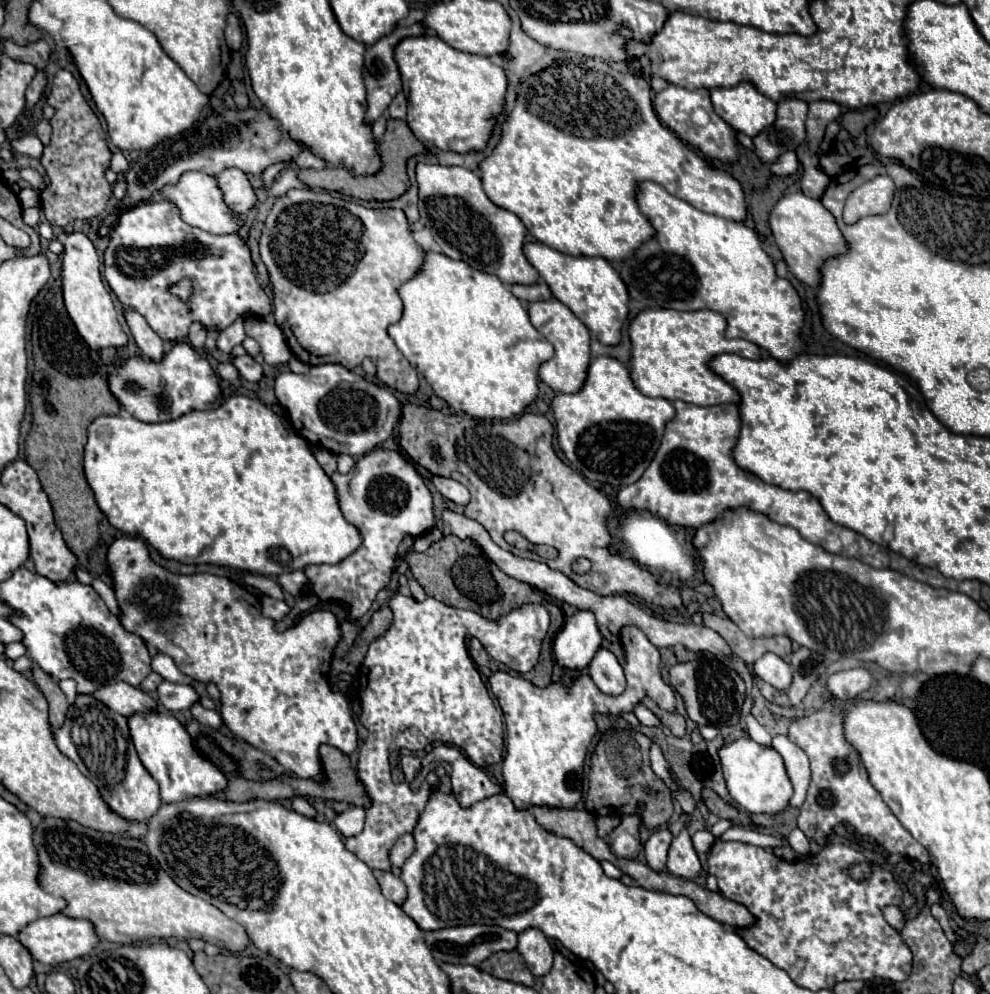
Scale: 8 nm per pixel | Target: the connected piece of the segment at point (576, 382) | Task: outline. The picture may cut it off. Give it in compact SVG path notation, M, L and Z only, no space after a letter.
M545 300L545 302L533 302L529 304L529 316L533 326L555 346L555 356L541 364L539 378L551 386L555 392L573 394L579 392L587 380L587 368L591 362L591 336L589 328L559 300Z

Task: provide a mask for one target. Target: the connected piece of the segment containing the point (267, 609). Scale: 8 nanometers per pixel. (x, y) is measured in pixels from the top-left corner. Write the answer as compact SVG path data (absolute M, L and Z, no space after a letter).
M269 596L261 598L261 608L263 608L263 616L269 616L275 622L281 620L289 612L289 606L283 600L275 600Z

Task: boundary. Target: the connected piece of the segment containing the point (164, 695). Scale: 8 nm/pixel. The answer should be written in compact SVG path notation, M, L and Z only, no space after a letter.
M163 682L159 686L159 704L171 712L177 710L189 710L193 704L199 702L199 694L193 686L187 684L173 684L173 682Z

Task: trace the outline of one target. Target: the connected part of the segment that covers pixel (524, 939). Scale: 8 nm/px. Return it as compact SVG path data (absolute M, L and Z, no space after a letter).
M529 928L519 934L519 954L527 962L533 976L543 976L553 966L553 948L539 928Z

